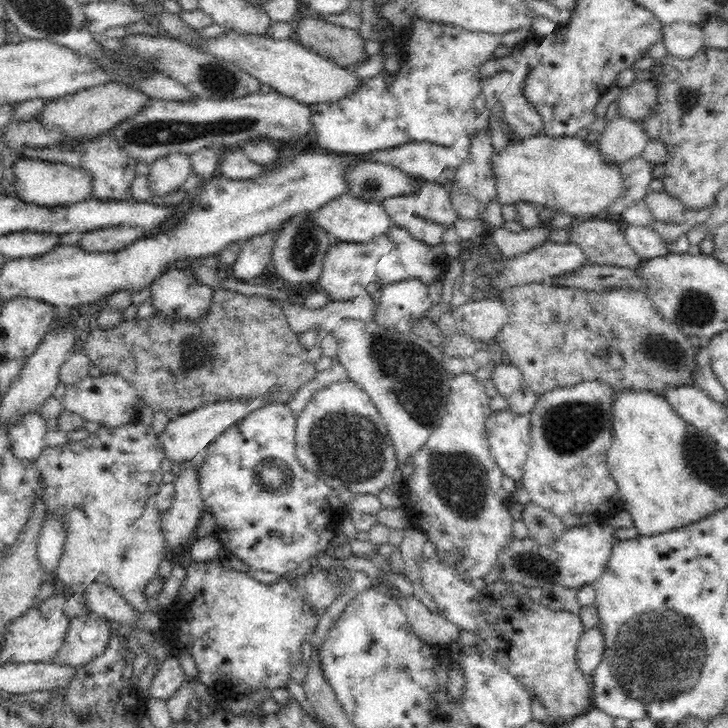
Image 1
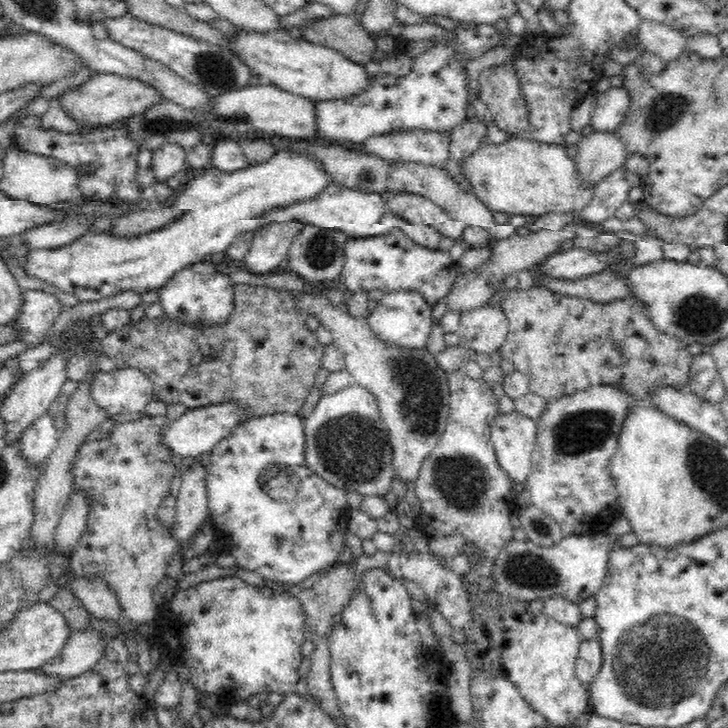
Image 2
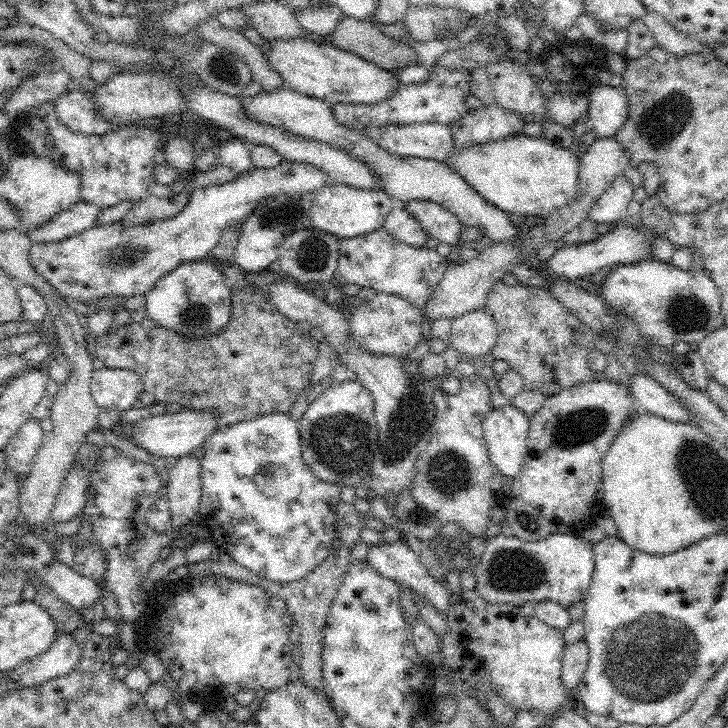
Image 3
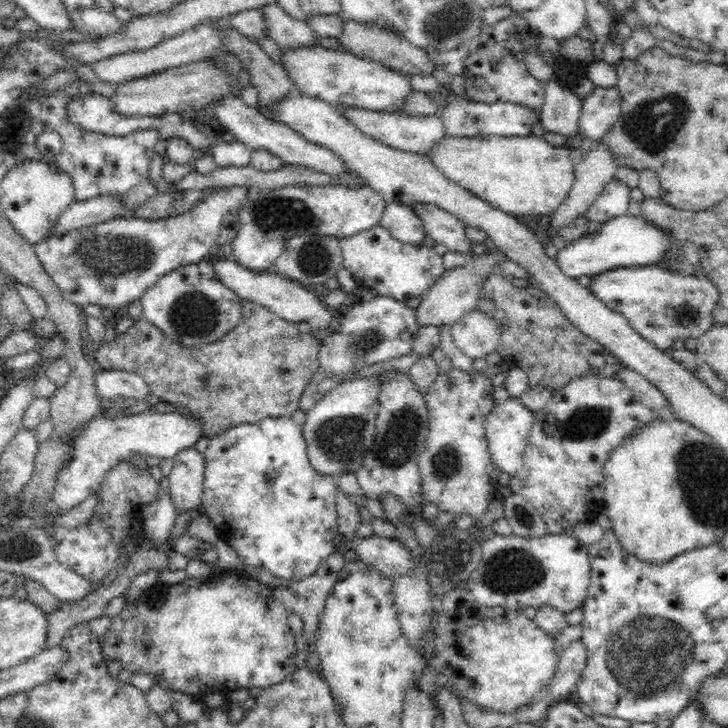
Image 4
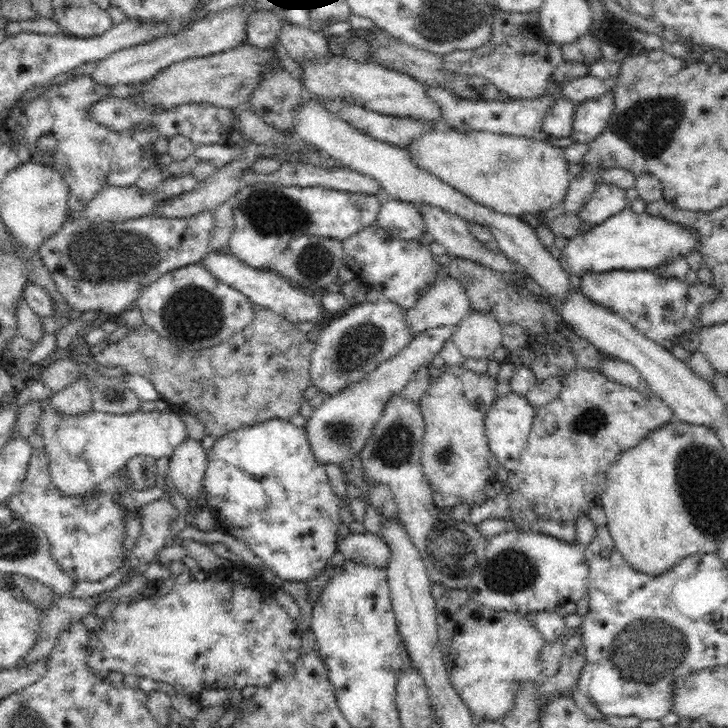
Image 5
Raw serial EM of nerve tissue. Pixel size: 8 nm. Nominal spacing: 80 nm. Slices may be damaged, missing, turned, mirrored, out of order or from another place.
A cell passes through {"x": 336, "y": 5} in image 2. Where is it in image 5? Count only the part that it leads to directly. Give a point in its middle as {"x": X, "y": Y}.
{"x": 444, "y": 16}

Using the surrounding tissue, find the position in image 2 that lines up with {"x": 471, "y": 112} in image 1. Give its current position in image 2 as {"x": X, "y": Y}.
{"x": 467, "y": 104}

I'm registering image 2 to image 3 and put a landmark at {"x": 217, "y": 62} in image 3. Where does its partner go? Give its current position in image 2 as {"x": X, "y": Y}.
{"x": 207, "y": 61}

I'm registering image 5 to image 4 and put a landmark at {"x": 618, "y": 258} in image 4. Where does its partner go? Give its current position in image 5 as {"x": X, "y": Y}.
{"x": 618, "y": 258}

